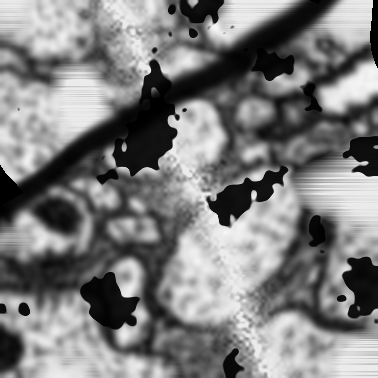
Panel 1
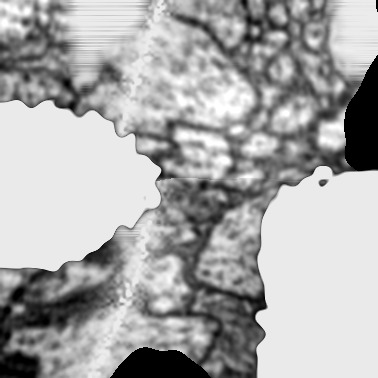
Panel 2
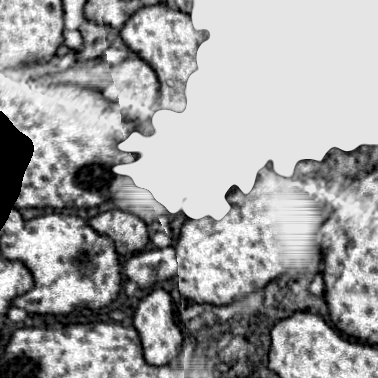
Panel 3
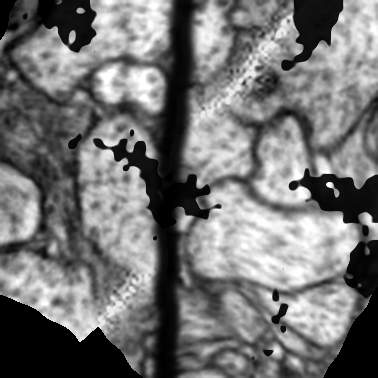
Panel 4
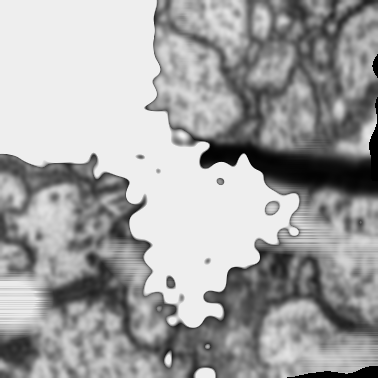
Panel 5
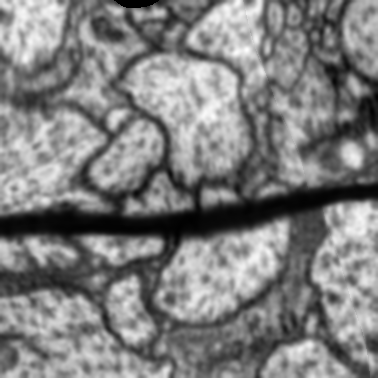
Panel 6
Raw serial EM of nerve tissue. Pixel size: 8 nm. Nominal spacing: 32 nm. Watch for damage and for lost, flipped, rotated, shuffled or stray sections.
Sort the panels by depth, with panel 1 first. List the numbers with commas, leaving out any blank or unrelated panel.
1, 2, 3, 4, 5, 6

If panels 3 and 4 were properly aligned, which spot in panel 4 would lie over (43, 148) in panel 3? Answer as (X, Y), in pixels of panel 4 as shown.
(317, 63)

